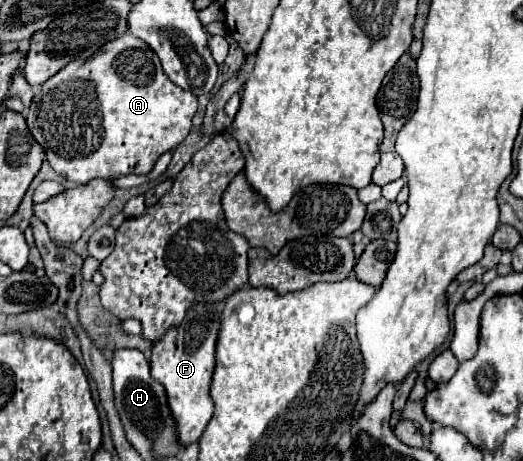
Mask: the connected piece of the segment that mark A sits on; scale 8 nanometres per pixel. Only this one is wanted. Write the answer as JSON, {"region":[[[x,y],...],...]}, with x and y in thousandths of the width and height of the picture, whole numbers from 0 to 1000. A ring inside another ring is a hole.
{"region":[[[239,72],[201,93],[178,124],[159,137],[140,132],[132,145],[86,176],[78,202],[55,228],[52,275],[67,306],[82,319],[98,362],[132,393],[163,401],[174,388],[289,375],[300,345],[315,328],[335,323],[361,293],[373,241],[377,210],[319,171],[308,150],[308,132],[293,111],[285,111],[277,89]]]}

